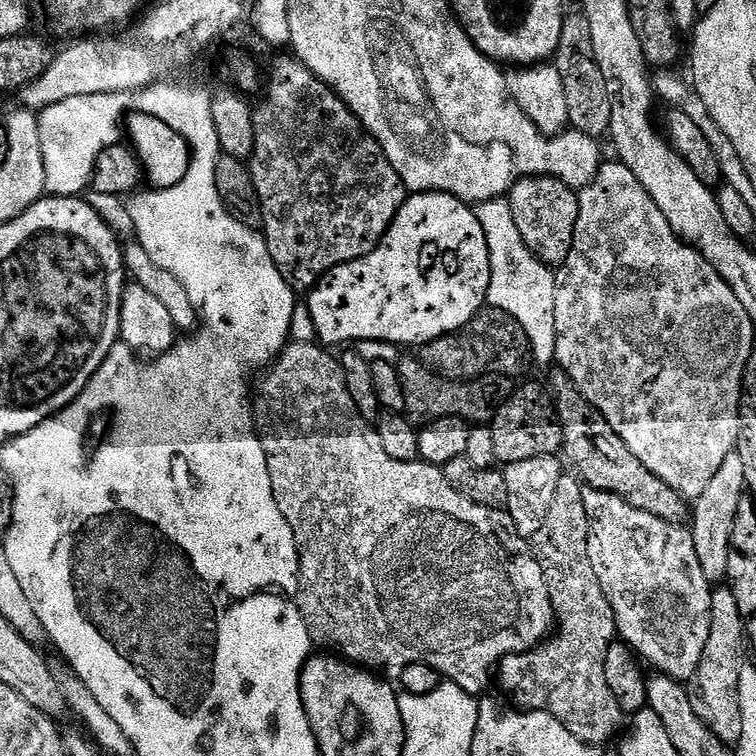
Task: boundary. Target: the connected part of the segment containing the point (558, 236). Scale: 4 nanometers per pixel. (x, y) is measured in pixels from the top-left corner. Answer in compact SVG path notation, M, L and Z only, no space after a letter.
M528 176L519 180L506 197L522 242L536 257L549 266L559 266L570 258L574 246L574 226L578 226L580 197L577 189L566 186L553 176Z

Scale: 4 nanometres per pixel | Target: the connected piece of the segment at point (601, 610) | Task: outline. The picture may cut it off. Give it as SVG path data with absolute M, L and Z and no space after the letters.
M561 475L554 506L550 506L550 514L534 538L534 551L548 583L558 631L528 652L501 660L498 676L500 672L501 686L520 703L517 705L521 709L550 714L574 738L604 746L607 740L615 741L621 735L626 713L618 706L610 682L606 682L606 654L618 636L616 615L598 582L598 574L594 574L594 566L590 566L584 494L575 475Z

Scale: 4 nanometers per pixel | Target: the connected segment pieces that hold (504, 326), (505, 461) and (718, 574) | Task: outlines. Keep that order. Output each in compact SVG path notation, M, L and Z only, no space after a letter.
M491 306L477 312L475 318L459 332L452 332L449 336L443 336L423 345L422 352L424 352L422 353L424 363L447 380L476 380L480 376L519 378L527 370L528 364L533 363L532 348L528 345L526 330L522 330L522 326L510 314Z
M536 384L517 387L502 410L498 410L496 417L490 421L490 427L494 436L494 454L504 466L526 462L526 458L556 456L564 447L564 431L549 389L539 388Z
M737 451L732 452L726 458L726 462L722 462L718 474L714 474L710 482L706 482L706 490L702 490L702 494L690 508L690 531L694 538L694 551L698 553L702 574L706 574L708 583L712 586L719 585L727 577L734 518L737 517L738 504L746 496L744 473L742 458Z

